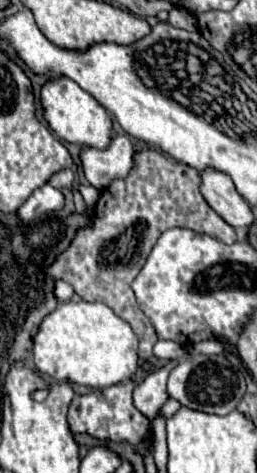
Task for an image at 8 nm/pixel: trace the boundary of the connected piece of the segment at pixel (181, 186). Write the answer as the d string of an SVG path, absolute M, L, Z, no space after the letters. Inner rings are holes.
M147 148L137 152L135 166L127 178L113 180L105 188L95 206L93 224L81 228L71 246L53 262L49 274L55 280L65 280L87 302L107 304L119 318L129 322L139 338L139 356L149 360L157 342L155 328L137 306L131 282L143 268L157 238L169 228L189 228L199 234L209 234L225 244L237 240L229 226L201 196L201 174L177 160L163 156L159 150Z

